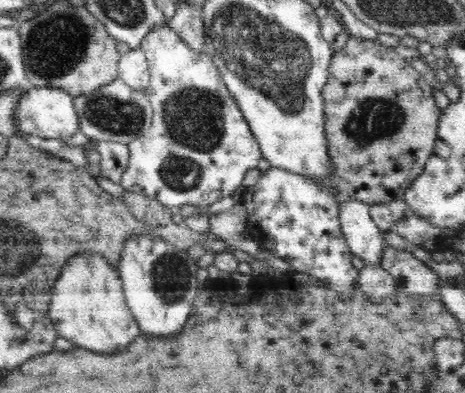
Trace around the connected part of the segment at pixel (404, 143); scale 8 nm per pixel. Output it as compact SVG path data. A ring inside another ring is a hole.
M351 37L346 46L332 56L329 73L323 98L332 185L348 198L369 205L388 205L392 200L402 200L405 190L426 166L437 137L441 109L436 105L432 88L408 60L377 39Z

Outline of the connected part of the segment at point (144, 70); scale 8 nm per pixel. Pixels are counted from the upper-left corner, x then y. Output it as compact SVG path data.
M141 48L129 49L118 62L119 78L133 90L145 91L149 86L149 65Z

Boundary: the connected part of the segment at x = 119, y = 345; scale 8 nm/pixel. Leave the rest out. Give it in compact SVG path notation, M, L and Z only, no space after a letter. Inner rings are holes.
M87 251L68 258L56 284L47 312L60 337L94 352L116 353L126 350L141 334L139 324L126 305L123 282L118 269L97 252Z

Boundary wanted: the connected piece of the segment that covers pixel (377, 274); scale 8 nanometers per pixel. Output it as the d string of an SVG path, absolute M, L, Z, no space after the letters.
M365 265L359 270L358 285L370 302L383 302L397 290L395 277L382 266Z

